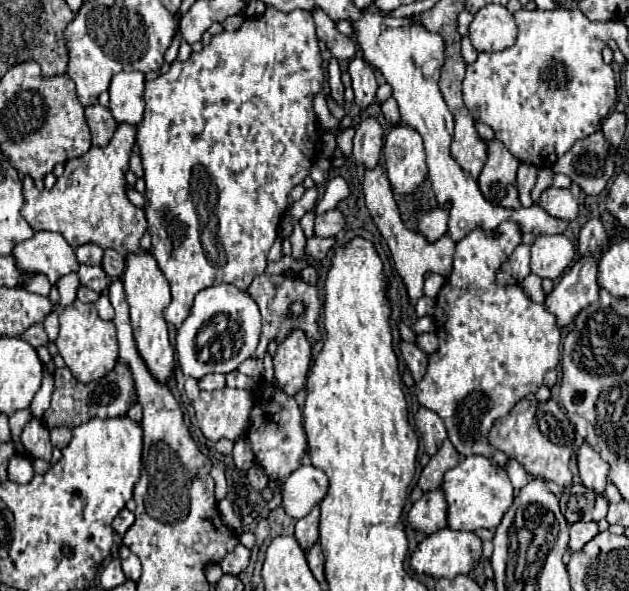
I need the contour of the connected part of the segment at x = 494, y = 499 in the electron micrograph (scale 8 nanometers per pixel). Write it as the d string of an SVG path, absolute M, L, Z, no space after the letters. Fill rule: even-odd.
M481 455L465 457L457 467L449 469L445 473L441 489L445 491L445 499L449 505L447 523L455 531L495 529L513 503L513 485L507 477L507 471L493 467L493 463Z

